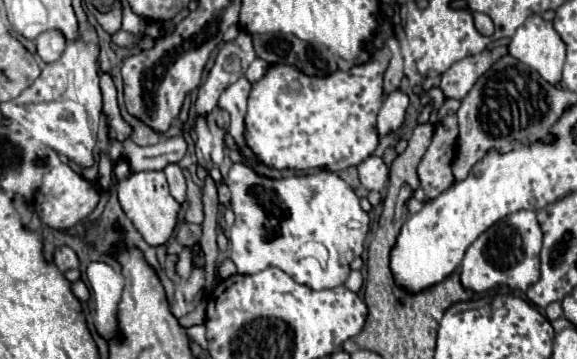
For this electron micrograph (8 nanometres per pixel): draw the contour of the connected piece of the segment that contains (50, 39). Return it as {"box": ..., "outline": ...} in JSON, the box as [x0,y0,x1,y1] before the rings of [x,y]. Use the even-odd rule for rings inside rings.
{"box":[36,31,66,63],"outline":[[[46,31],[46,33],[38,35],[36,47],[38,47],[38,55],[42,57],[42,61],[52,63],[64,53],[66,37],[60,31]]]}

